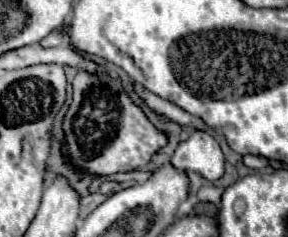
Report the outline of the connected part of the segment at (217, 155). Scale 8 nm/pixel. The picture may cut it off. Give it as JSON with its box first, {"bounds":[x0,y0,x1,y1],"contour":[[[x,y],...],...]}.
{"bounds":[171,131,223,181],"contour":[[[193,131],[187,141],[181,141],[171,157],[171,165],[179,171],[193,171],[209,181],[223,177],[223,153],[215,137],[205,131]]]}

